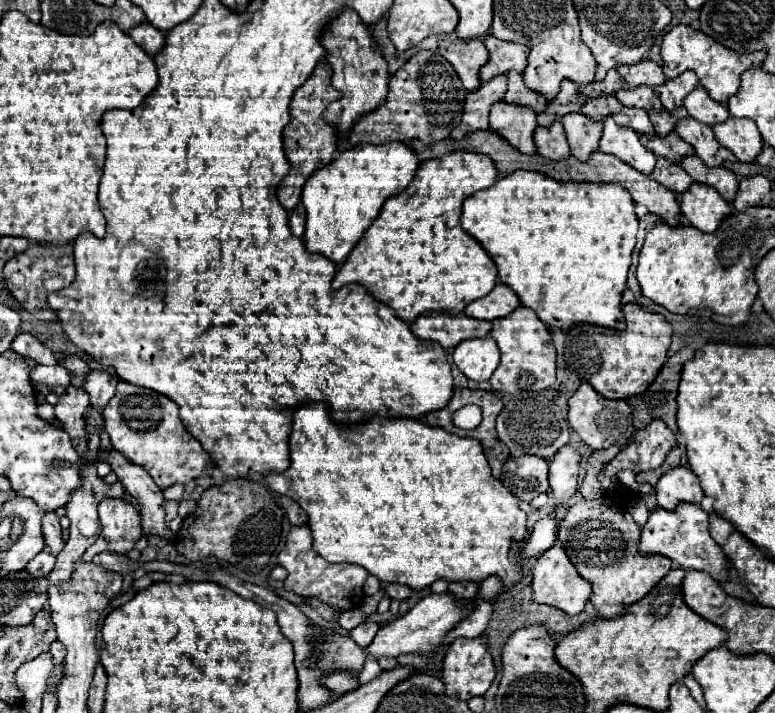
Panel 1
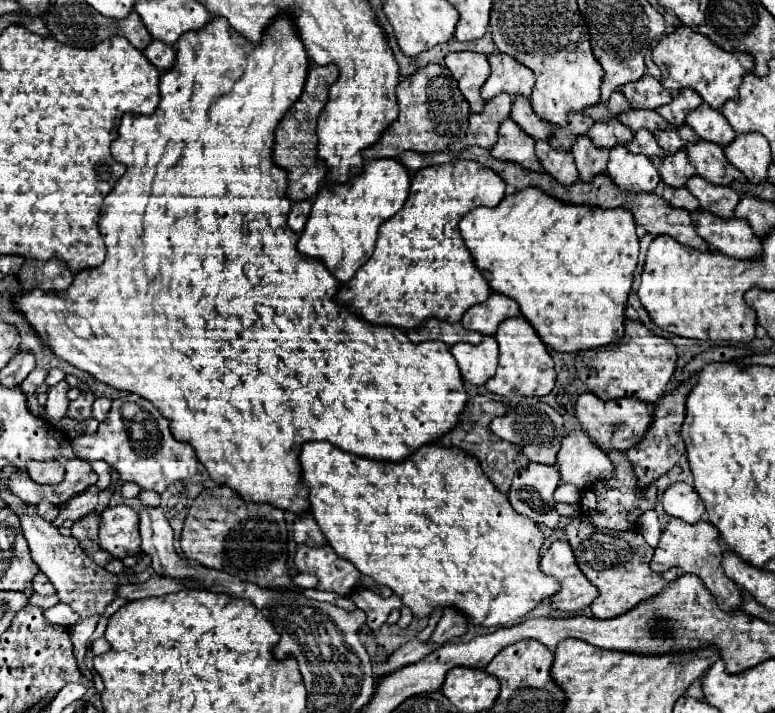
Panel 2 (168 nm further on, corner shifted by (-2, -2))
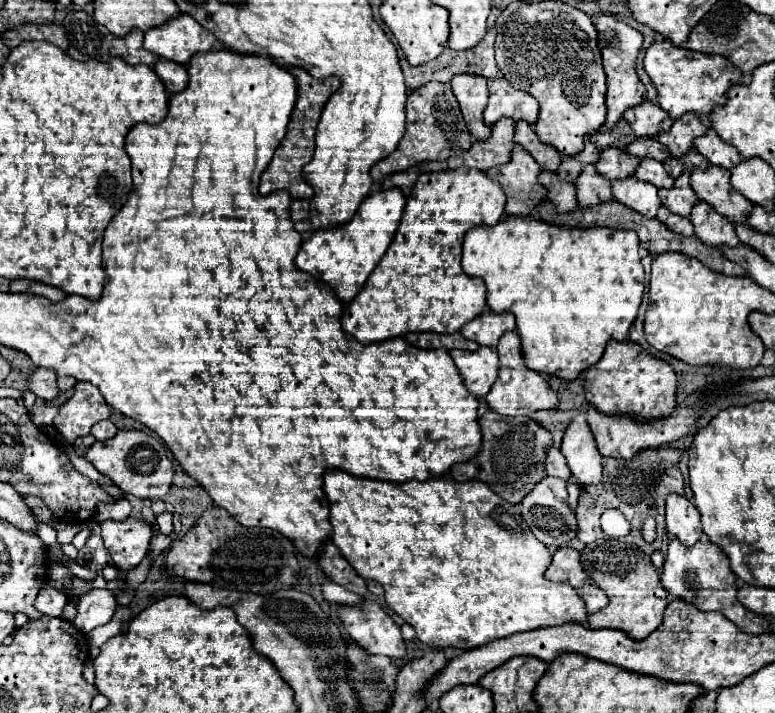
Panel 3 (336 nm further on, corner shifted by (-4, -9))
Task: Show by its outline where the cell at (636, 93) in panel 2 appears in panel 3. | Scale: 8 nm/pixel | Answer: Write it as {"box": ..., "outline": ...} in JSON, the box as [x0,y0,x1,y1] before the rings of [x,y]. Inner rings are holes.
{"box":[625,101,673,139],"outline":[[[651,101],[641,103],[641,107],[631,107],[625,113],[625,119],[629,121],[629,125],[637,137],[649,137],[649,139],[657,137],[663,131],[669,131],[673,125],[671,117],[665,115],[661,111],[661,107]]]}

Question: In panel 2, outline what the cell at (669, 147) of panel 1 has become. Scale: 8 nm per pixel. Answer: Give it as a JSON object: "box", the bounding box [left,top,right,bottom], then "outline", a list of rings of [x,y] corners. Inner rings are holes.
{"box":[657,150,695,188],"outline":[[[685,150],[677,152],[673,156],[665,156],[665,160],[659,160],[657,170],[659,170],[659,176],[663,178],[663,182],[667,182],[673,188],[685,186],[687,178],[691,178],[695,174]]]}

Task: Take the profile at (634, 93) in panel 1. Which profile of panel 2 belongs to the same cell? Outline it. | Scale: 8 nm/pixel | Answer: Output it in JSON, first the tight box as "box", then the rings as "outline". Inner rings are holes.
{"box":[623,108,669,132],"outline":[[[631,108],[629,112],[623,112],[623,122],[635,132],[639,128],[647,128],[651,132],[655,130],[665,130],[669,124],[665,124],[665,118],[659,116],[655,110],[635,110]]]}

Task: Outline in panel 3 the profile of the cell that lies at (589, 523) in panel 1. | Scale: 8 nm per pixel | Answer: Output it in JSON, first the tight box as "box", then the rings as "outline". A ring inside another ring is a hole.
{"box":[581,539,669,641],"outline":[[[599,539],[585,547],[581,553],[581,565],[609,597],[605,609],[589,615],[591,629],[619,629],[631,639],[641,641],[661,625],[663,611],[669,605],[669,593],[659,583],[659,573],[651,565],[647,553],[617,539]]]}

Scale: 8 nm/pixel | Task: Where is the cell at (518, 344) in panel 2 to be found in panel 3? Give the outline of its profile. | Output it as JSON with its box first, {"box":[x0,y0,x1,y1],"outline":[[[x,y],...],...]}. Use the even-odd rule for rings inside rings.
{"box":[487,331,557,417],"outline":[[[515,331],[505,333],[497,345],[497,353],[501,359],[499,365],[499,377],[495,381],[495,385],[491,387],[491,391],[487,393],[487,403],[489,407],[499,413],[499,415],[519,415],[519,417],[527,417],[533,411],[541,411],[541,409],[553,409],[557,405],[557,393],[549,387],[549,383],[545,381],[543,375],[531,371],[525,367],[523,355],[521,355],[521,341],[519,335]]]}

